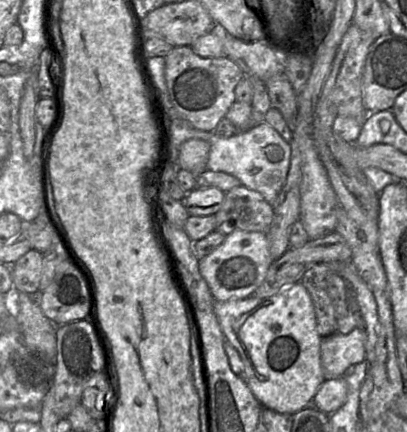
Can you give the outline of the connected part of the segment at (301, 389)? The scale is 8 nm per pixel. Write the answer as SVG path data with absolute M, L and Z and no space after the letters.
M301 282L291 284L289 287L282 287L275 295L267 298L256 298L249 296L244 299L229 300L229 301L216 301L214 302L214 312L219 321L221 330L225 340L230 342L238 351L243 364L244 364L244 380L255 398L265 407L282 414L291 414L300 411L301 409L312 404L313 397L320 388L321 384L325 381L324 373L322 370L320 359L320 341L321 336L317 330L317 321L315 317L315 310L312 299L306 288Z

